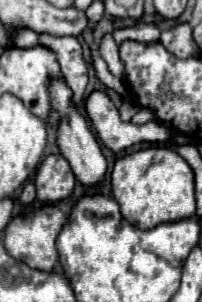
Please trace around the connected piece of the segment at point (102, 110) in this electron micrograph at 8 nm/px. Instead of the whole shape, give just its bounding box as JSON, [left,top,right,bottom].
[86,92,168,152]

